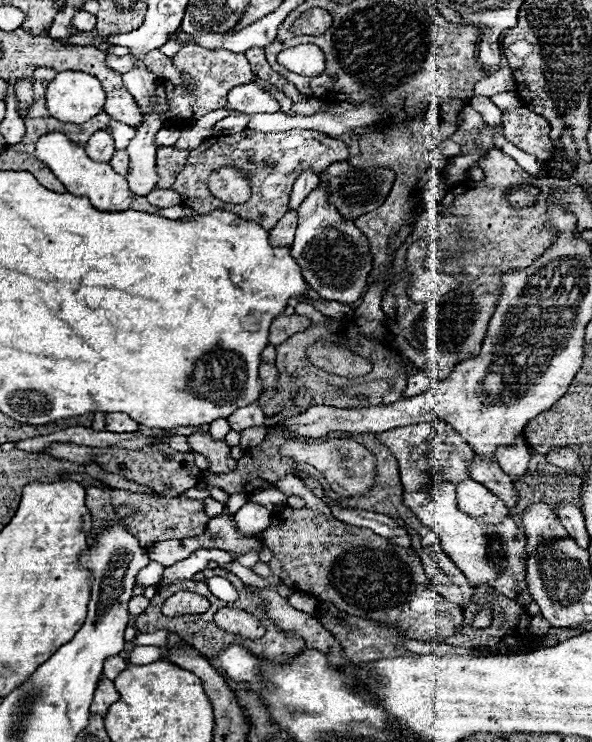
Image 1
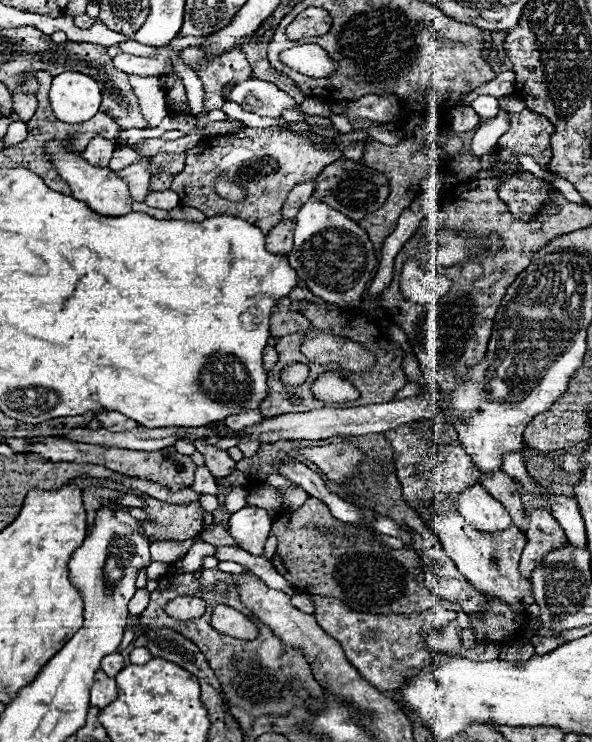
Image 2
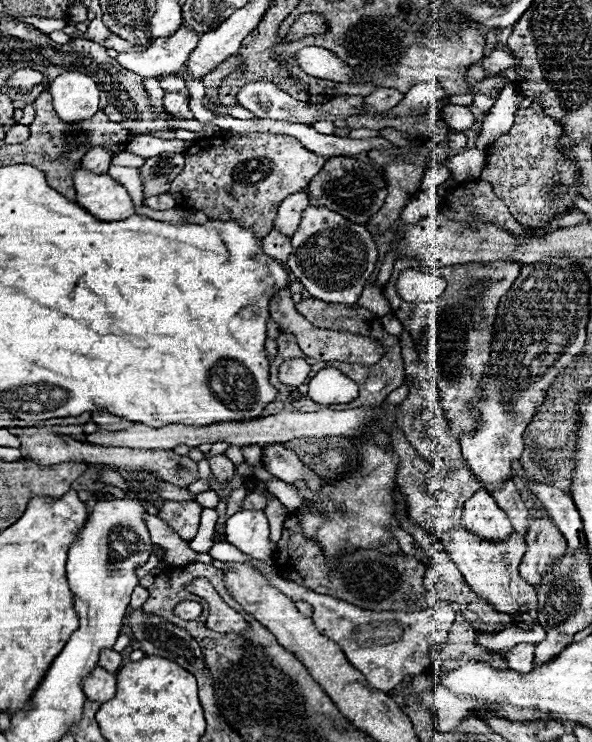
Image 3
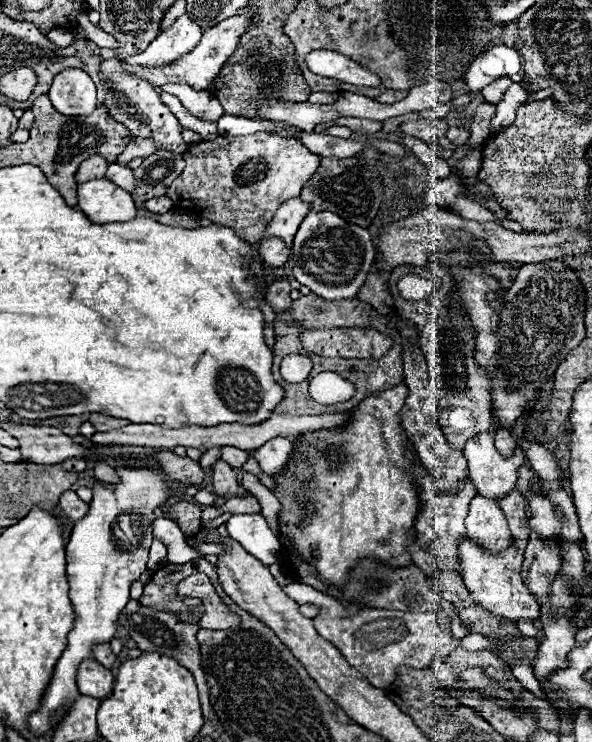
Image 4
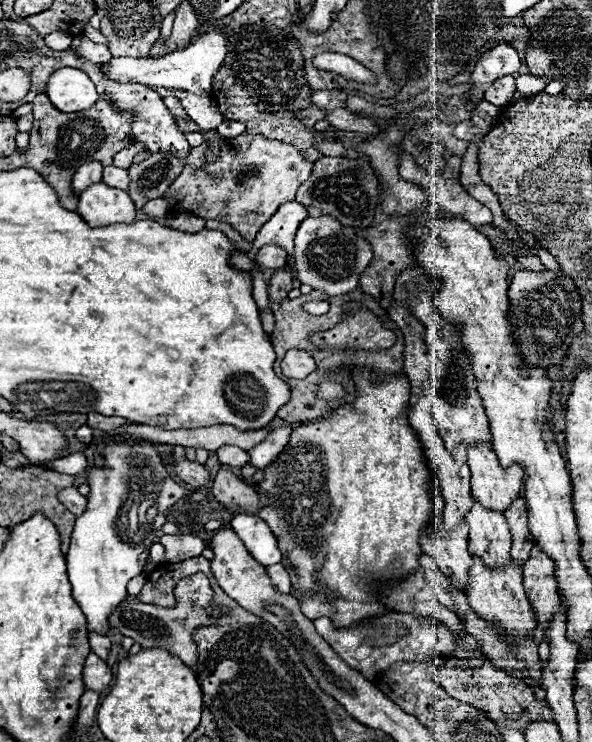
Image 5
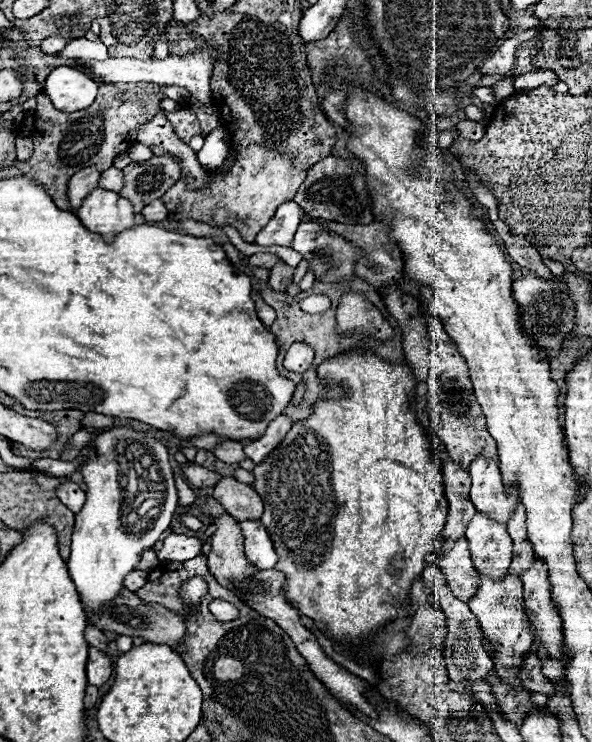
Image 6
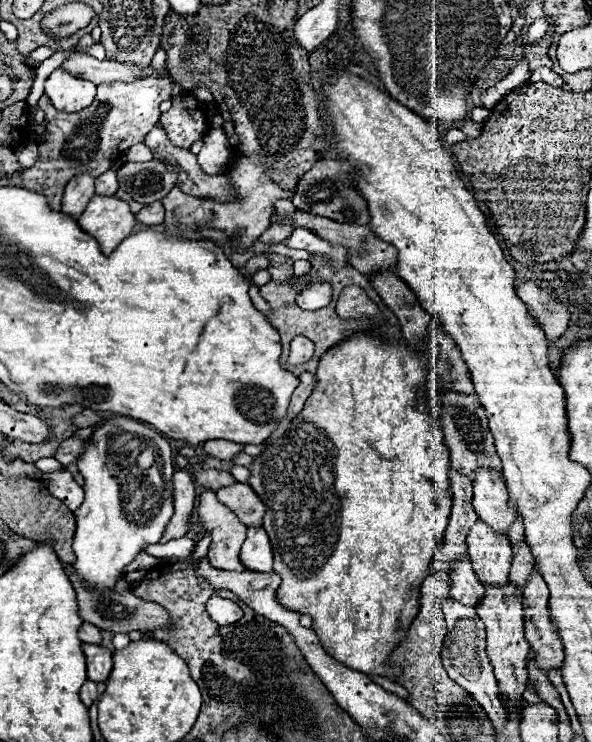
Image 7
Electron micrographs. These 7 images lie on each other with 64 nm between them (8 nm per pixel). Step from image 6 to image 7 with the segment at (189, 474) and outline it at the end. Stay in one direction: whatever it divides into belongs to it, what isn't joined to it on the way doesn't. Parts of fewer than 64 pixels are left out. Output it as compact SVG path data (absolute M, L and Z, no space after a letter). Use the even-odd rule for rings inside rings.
M196 470L192 476L200 486L210 488L210 490L218 490L218 488L224 488L226 484L236 482L236 478L224 470Z

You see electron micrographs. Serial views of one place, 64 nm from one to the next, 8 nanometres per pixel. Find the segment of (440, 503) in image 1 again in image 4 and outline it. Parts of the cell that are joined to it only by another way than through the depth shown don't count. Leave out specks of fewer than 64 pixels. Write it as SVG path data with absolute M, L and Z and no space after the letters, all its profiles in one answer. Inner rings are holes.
M462 538L462 542L460 542L460 564L462 564L460 574L464 578L464 584L474 600L474 604L484 608L490 614L510 620L512 624L518 624L522 620L534 622L540 616L540 606L522 582L522 576L520 576L522 560L524 560L522 554L512 546L502 554L490 554L484 548L476 546L472 540Z

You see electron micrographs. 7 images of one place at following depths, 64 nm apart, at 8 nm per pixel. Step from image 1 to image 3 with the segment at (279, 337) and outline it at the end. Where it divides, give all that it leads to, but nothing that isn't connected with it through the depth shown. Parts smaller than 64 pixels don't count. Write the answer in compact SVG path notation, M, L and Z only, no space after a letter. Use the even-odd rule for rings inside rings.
M282 288L270 298L270 314L276 320L278 328L284 332L302 332L302 328L314 328L306 318L302 318L294 310L294 302L290 296L290 290Z

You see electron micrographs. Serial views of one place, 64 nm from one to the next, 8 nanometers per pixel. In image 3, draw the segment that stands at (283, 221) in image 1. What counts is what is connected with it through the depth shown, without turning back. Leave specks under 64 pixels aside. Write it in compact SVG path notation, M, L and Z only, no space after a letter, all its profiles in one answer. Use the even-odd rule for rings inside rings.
M272 230L264 240L262 240L262 248L264 252L272 258L272 260L278 260L280 264L286 264L288 256L290 256L290 238L286 238L284 234Z

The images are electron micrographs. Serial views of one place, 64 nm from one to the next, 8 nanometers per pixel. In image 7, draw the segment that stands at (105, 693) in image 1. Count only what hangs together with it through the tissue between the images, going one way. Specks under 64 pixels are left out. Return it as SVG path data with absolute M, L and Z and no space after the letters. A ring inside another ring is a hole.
M82 642L82 652L88 664L88 678L92 682L104 682L112 672L112 652L98 644Z

